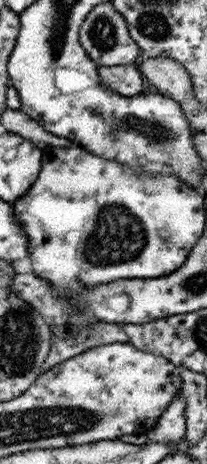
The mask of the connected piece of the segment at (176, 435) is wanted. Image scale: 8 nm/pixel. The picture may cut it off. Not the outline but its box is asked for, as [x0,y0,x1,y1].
[148,388,185,445]

